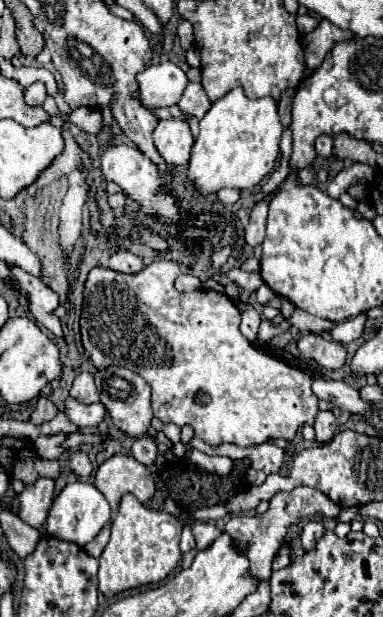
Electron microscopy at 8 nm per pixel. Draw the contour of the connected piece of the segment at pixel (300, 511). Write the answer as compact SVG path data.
M294 487L292 491L278 491L272 499L270 499L270 509L264 515L258 517L232 517L226 525L224 531L230 535L232 545L244 553L250 561L250 577L256 579L258 583L268 581L272 575L272 559L278 553L280 541L284 539L286 531L290 525L298 523L304 517L338 517L340 507L330 501L324 493L310 489L310 487Z

